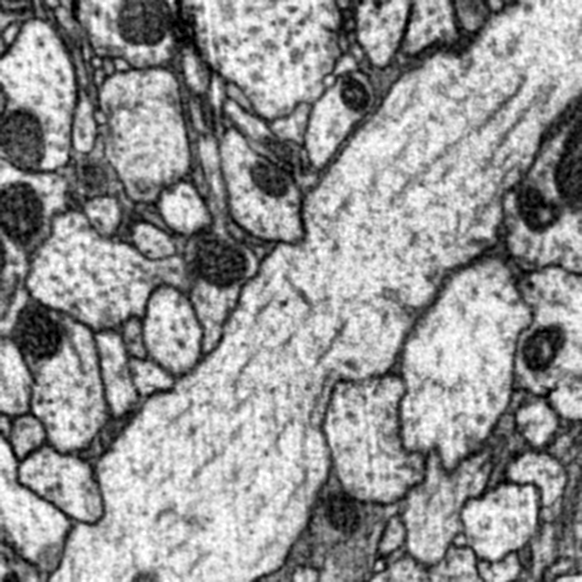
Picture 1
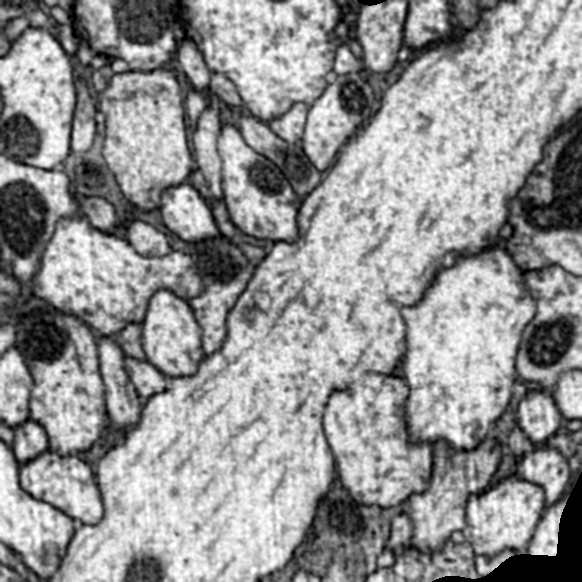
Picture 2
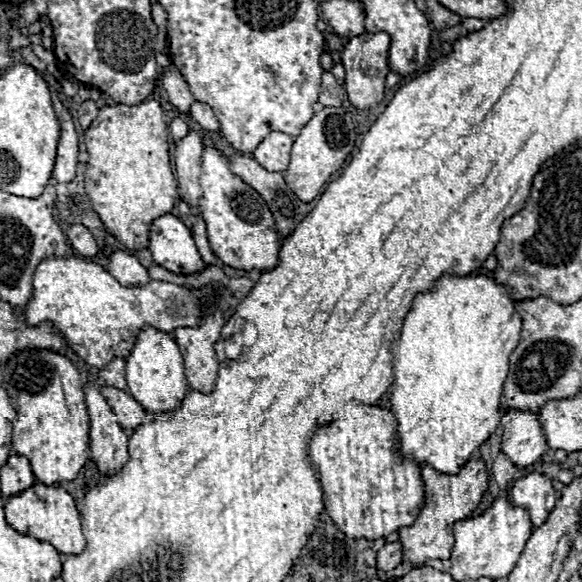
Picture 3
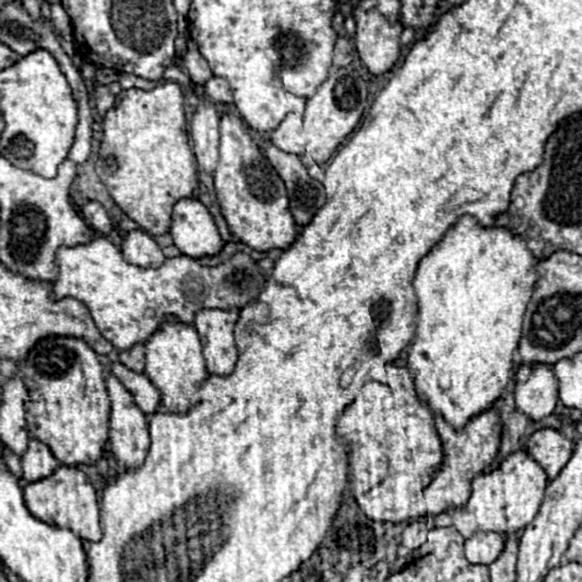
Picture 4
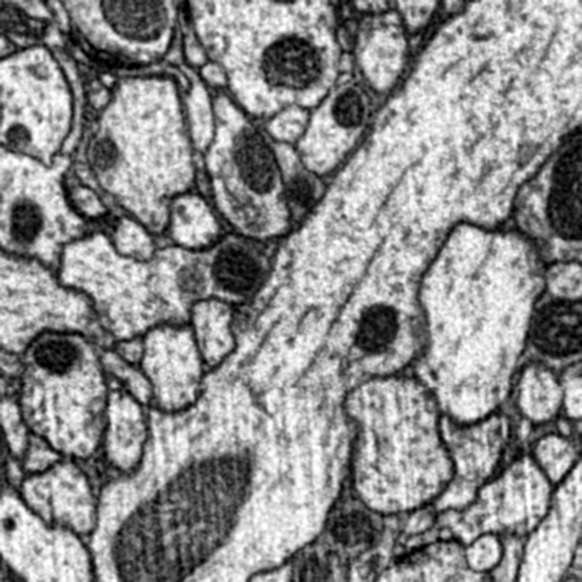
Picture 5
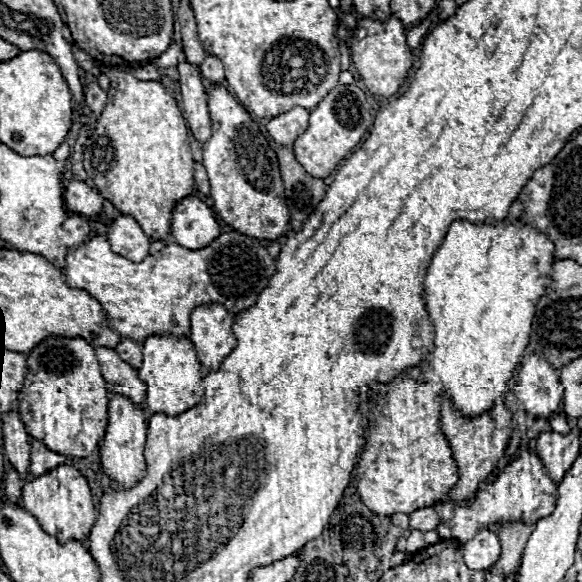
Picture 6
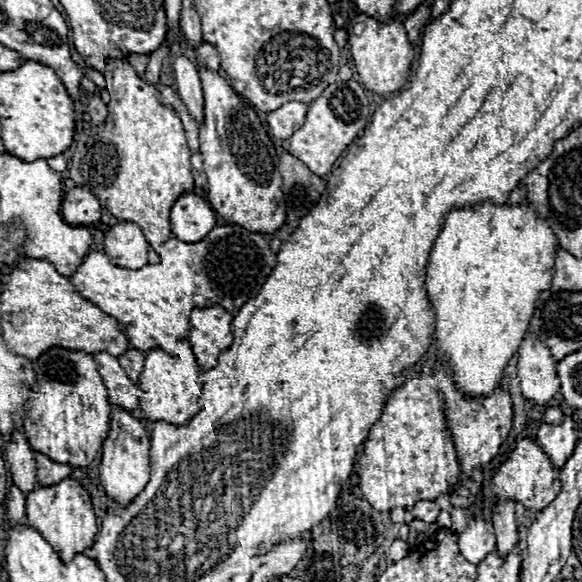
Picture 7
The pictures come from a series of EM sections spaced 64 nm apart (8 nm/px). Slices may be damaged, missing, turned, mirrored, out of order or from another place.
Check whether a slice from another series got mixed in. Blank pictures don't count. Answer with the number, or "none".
none

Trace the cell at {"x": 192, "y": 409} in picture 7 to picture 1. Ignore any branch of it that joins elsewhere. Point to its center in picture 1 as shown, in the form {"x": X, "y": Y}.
{"x": 172, "y": 333}

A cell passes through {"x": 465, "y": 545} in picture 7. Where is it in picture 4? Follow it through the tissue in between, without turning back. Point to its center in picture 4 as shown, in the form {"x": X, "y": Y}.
{"x": 484, "y": 548}

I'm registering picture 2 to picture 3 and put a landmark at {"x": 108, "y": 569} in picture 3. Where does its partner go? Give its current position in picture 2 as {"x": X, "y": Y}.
{"x": 124, "y": 539}

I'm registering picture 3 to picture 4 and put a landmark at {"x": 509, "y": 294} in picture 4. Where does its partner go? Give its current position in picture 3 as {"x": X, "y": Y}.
{"x": 496, "y": 336}

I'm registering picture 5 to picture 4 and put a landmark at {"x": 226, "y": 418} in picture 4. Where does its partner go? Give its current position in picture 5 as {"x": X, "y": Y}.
{"x": 223, "y": 407}

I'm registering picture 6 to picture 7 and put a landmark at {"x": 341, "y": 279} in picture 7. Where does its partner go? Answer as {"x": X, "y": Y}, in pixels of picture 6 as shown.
{"x": 343, "y": 286}

